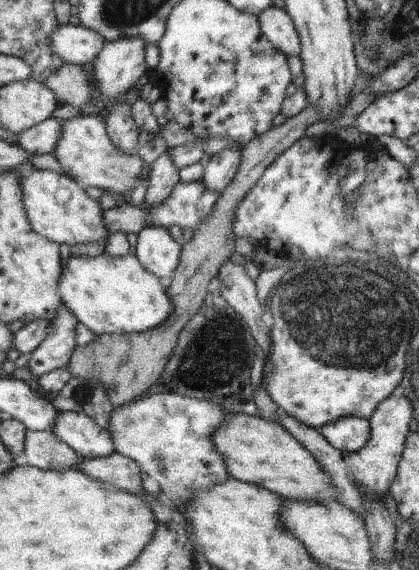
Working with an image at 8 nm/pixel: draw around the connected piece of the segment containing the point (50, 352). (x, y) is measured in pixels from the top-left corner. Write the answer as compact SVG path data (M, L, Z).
M62 304L56 318L52 320L48 335L28 356L27 365L33 375L40 377L68 365L76 347L78 323L74 312Z

